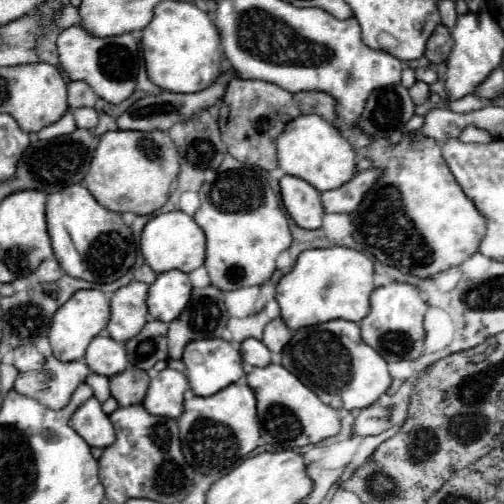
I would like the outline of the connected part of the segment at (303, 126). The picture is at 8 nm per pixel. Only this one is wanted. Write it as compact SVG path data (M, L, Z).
M316 114L298 116L286 124L284 132L276 140L278 152L278 168L288 176L296 176L312 184L318 192L334 190L346 184L356 172L356 152L354 148L340 136L340 132L326 120Z

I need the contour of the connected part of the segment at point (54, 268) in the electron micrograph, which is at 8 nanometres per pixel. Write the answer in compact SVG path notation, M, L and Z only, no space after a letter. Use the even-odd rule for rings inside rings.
M44 260L44 262L38 266L36 276L38 276L40 282L54 282L54 280L62 278L64 272L62 272L62 268L60 268L60 264L58 264L56 260Z

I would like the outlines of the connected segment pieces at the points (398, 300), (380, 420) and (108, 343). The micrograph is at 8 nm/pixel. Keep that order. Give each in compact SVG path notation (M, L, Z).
M392 282L388 286L380 286L370 296L370 312L364 320L360 320L362 340L370 344L386 362L398 360L414 360L424 350L424 328L422 318L426 314L426 302L420 292L402 282Z
M368 406L364 410L360 410L358 418L354 420L354 436L358 438L366 438L366 436L376 436L384 430L388 430L390 418L388 418L388 410L376 408L376 406Z
M96 336L84 356L90 370L100 376L112 378L126 370L126 350L122 344L110 340L108 336Z

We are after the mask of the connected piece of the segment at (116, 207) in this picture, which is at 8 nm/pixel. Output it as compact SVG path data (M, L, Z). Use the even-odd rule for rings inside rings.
M106 132L100 138L90 172L84 178L90 194L104 208L124 214L152 214L160 210L170 194L170 184L178 176L178 150L166 132Z

